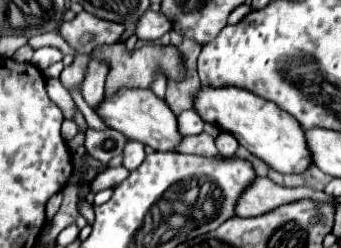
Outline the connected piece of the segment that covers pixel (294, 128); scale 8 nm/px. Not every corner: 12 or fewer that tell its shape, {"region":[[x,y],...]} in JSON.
{"region":[[201,87],[193,111],[279,173],[311,165],[303,127],[239,87]]}

